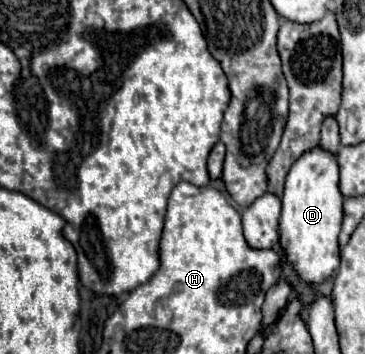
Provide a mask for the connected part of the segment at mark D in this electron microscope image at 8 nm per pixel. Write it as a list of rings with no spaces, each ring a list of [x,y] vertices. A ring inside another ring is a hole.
[[[321,147],[305,151],[305,155],[301,155],[287,173],[285,193],[281,201],[281,247],[299,277],[311,285],[317,285],[339,267],[337,235],[341,231],[343,219],[343,195],[339,191],[337,155],[321,151]]]

